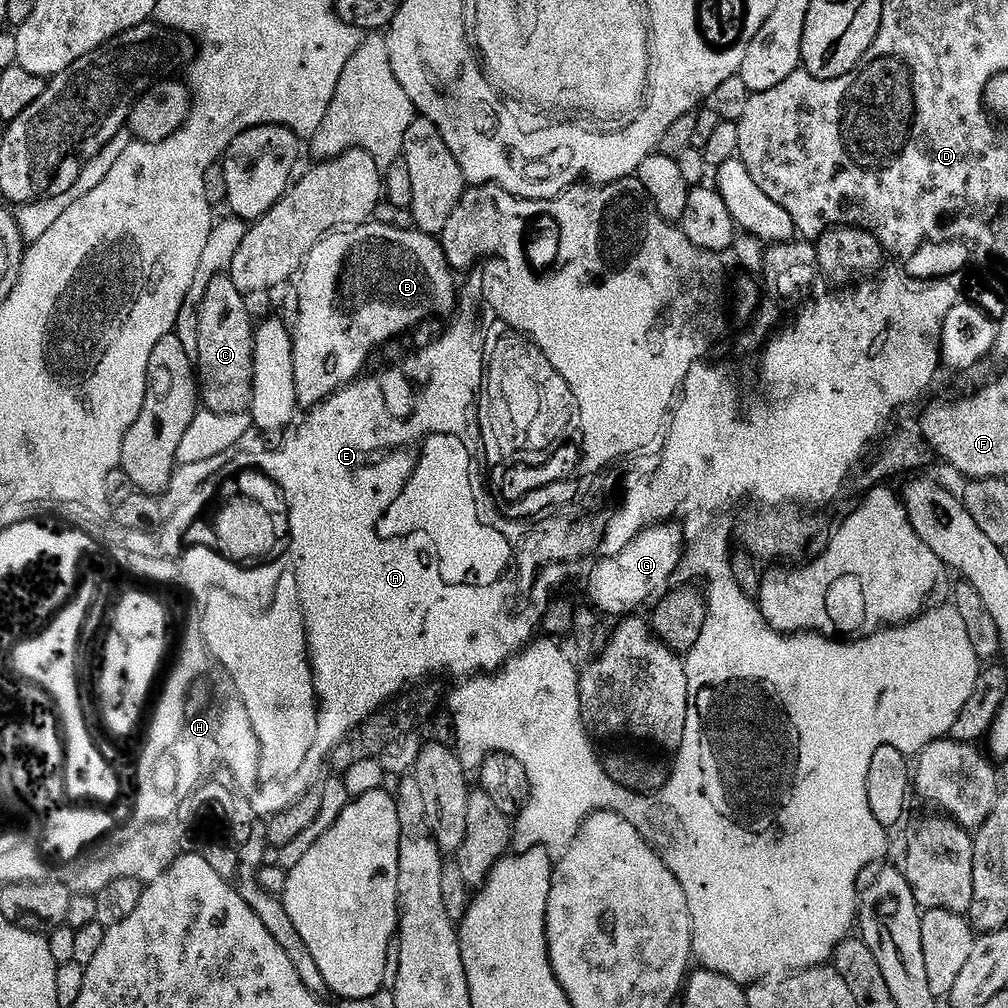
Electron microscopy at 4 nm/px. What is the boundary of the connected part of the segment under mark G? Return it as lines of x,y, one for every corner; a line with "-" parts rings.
663,522
647,527
619,557
597,567
600,569
588,582
589,601
607,617
624,618
639,611
639,607
654,592
659,593
671,576
679,571
685,541
684,529
679,523

